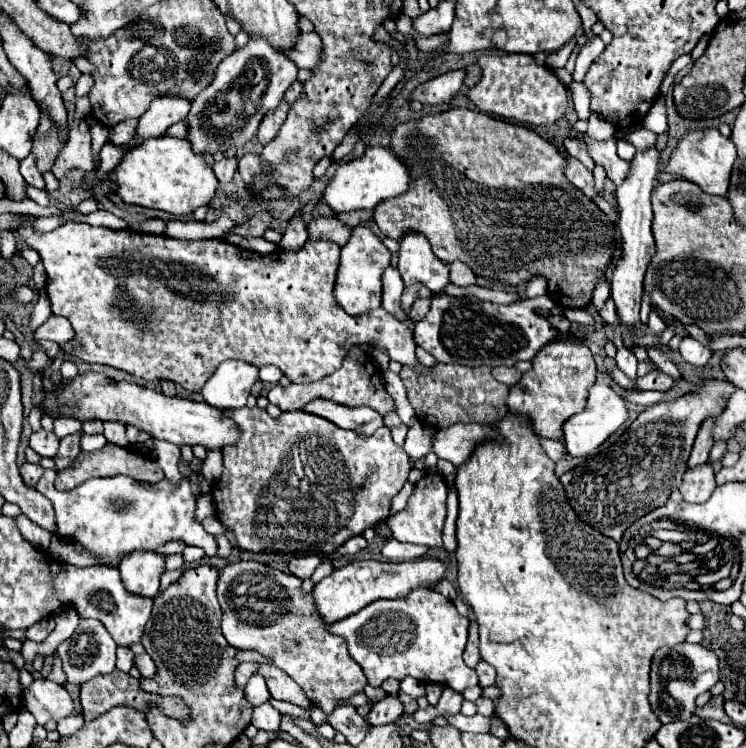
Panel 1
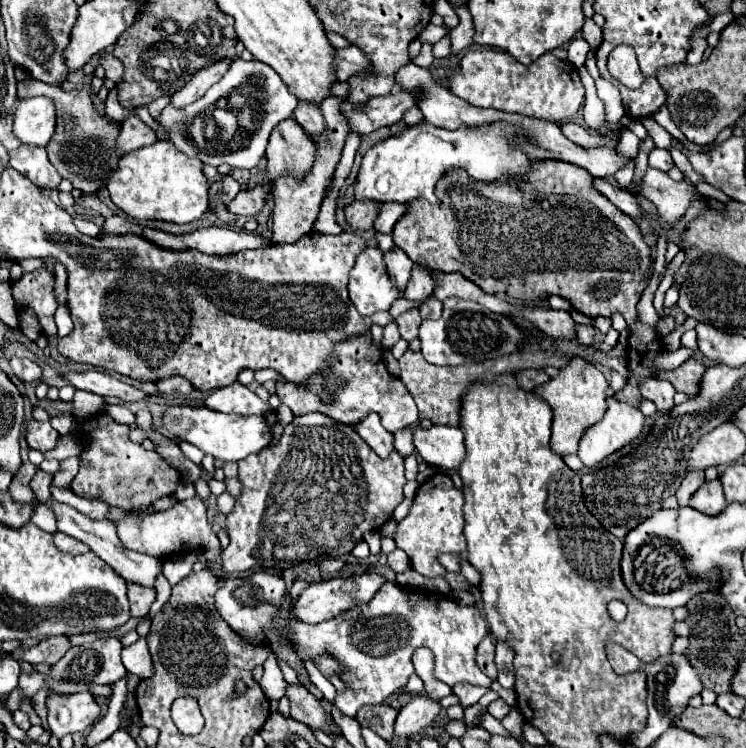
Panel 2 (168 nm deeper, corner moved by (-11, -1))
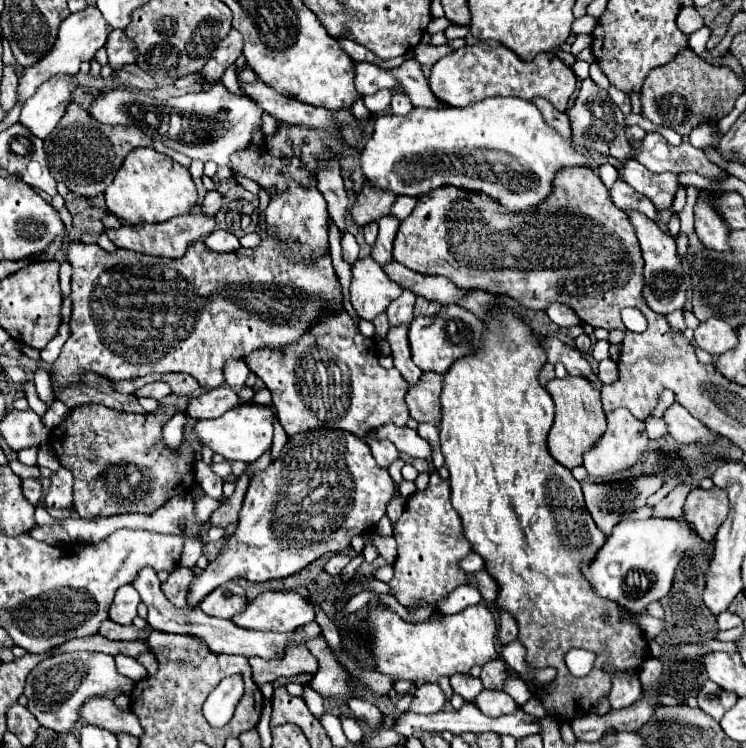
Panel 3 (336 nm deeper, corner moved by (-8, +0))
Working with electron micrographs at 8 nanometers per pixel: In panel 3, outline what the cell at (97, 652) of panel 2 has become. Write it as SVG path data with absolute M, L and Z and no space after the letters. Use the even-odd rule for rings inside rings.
M75 651L61 653L41 661L31 675L27 677L25 697L29 701L29 711L35 719L53 731L71 731L79 721L79 709L87 701L87 697L105 695L109 691L121 691L123 695L131 695L135 681L121 677L115 669L115 661L107 653L91 653L91 651Z

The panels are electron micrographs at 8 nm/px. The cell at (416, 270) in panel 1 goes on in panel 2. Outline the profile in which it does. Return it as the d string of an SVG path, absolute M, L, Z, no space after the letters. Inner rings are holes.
M414 264L412 268L412 278L406 286L406 294L404 298L408 300L424 300L426 296L430 296L436 288L436 282L432 278L432 270L428 270L428 266L420 266Z

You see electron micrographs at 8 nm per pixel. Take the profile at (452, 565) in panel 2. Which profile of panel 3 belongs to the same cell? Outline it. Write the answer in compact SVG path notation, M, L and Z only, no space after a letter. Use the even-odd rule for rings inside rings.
M471 553L467 559L463 559L463 561L461 561L461 569L465 569L469 575L471 575L471 573L477 573L477 571L485 569L485 561L483 561L483 557L481 557L481 555Z

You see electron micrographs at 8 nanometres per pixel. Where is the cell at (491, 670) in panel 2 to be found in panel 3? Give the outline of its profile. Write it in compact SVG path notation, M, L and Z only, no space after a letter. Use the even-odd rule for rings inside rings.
M501 659L489 661L481 671L481 681L485 689L503 689L503 681L509 677L509 669Z

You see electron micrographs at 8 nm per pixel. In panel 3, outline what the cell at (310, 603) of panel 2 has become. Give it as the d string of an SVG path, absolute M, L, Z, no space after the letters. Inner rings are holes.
M261 593L247 601L243 613L231 621L237 627L253 631L295 631L305 623L313 621L315 613L309 599L299 593Z

